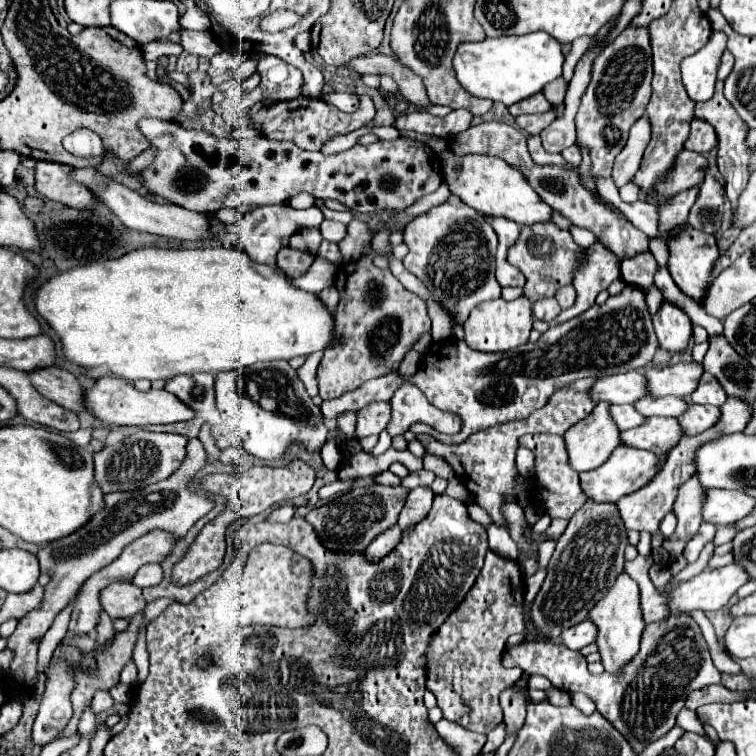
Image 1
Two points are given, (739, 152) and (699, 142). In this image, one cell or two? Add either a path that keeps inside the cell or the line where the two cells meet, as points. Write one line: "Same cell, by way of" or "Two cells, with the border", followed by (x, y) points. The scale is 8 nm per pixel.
Two cells, with the border (695, 117), (700, 117), (704, 120), (707, 120), (714, 127), (714, 130), (718, 135), (717, 147)

